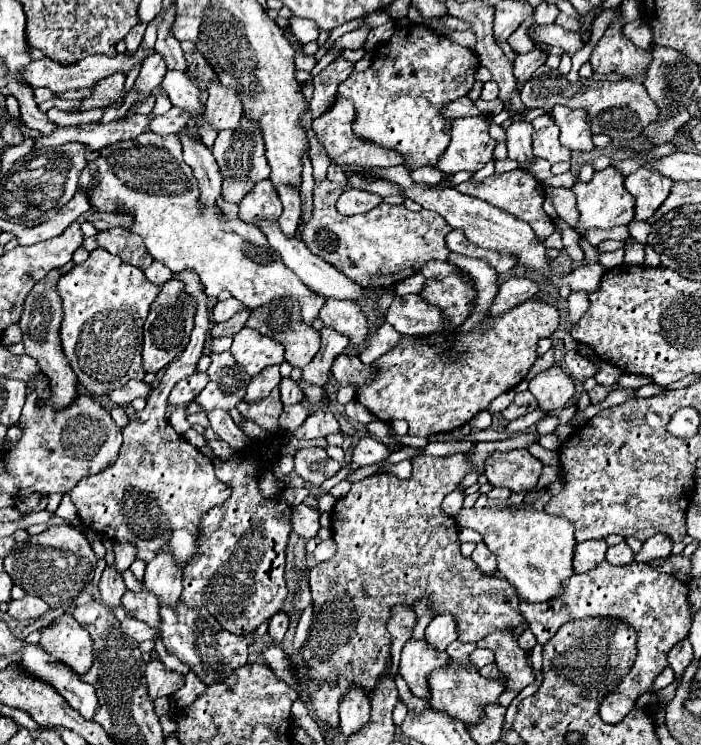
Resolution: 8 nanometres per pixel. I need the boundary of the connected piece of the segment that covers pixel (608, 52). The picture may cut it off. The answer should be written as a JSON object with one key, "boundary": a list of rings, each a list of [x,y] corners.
{"boundary":[[[621,6],[613,8],[615,18],[611,20],[609,28],[605,30],[603,38],[595,44],[591,52],[591,66],[593,72],[599,74],[625,74],[631,78],[643,78],[645,70],[649,68],[651,54],[639,46],[635,46],[629,38],[623,34],[623,22],[621,22]]]}

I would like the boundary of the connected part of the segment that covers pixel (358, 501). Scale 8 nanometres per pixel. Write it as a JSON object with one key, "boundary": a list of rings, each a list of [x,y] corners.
{"boundary":[[[515,434],[497,442],[477,442],[471,456],[455,454],[449,458],[435,456],[417,456],[411,458],[413,476],[411,480],[399,480],[393,474],[373,474],[359,482],[353,482],[349,494],[337,500],[333,508],[331,532],[337,544],[337,554],[313,566],[309,570],[311,596],[315,602],[315,618],[309,630],[309,638],[303,646],[303,658],[307,664],[307,688],[311,694],[311,706],[317,720],[337,726],[339,724],[339,702],[345,690],[351,684],[363,686],[369,692],[377,684],[377,678],[385,674],[385,662],[389,662],[391,652],[391,634],[387,632],[387,620],[391,618],[393,604],[413,606],[417,598],[427,596],[435,608],[435,614],[451,612],[457,620],[457,632],[461,642],[479,642],[495,630],[515,630],[525,620],[517,610],[519,598],[505,578],[485,576],[479,572],[471,558],[463,558],[459,552],[457,522],[455,518],[443,514],[443,498],[457,488],[471,468],[483,472],[483,462],[493,450],[511,450],[511,448],[529,448],[539,440],[539,434]]]}

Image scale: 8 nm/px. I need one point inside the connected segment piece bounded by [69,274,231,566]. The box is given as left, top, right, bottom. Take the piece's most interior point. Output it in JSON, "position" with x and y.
{"position":[153,496]}

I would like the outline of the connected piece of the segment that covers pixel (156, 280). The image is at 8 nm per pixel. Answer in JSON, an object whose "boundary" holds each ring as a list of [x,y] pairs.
{"boundary":[[[153,260],[153,264],[145,270],[145,276],[147,276],[149,282],[161,286],[161,284],[165,284],[169,278],[173,278],[173,272],[169,272],[169,268],[167,268],[163,262]]]}

